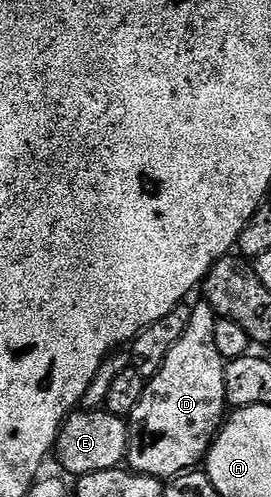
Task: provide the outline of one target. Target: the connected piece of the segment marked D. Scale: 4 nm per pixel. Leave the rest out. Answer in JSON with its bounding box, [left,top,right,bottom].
[126,303,228,479]

